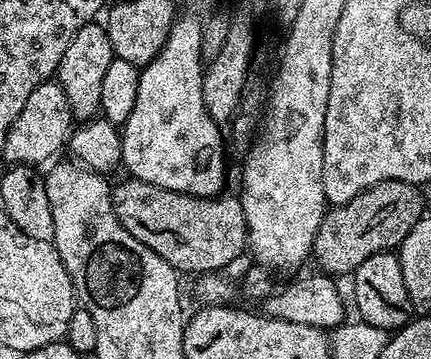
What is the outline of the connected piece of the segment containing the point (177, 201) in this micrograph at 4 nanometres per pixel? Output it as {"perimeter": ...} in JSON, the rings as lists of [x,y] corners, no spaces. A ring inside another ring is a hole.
{"perimeter":[[[124,176],[120,183],[112,186],[112,203],[122,228],[126,228],[134,240],[142,240],[146,248],[158,252],[158,256],[181,275],[199,276],[223,271],[223,266],[245,253],[248,245],[246,216],[239,197],[232,195],[231,198],[230,194],[199,198]]]}

